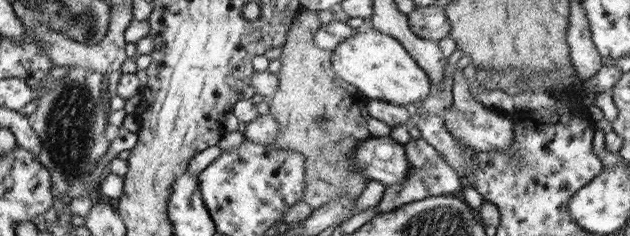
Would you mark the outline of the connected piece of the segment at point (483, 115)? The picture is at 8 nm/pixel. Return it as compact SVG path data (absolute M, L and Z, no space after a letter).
M454 68L452 74L453 104L448 112L441 115L447 133L452 134L454 139L462 140L466 146L480 151L508 151L510 145L514 143L513 123L510 116L500 116L489 112L483 105L473 99L468 92L466 78L462 75L462 70Z

